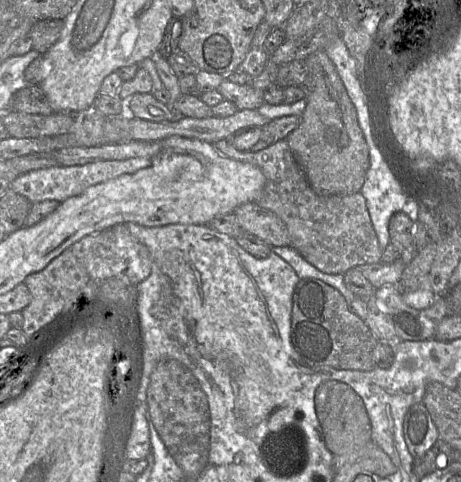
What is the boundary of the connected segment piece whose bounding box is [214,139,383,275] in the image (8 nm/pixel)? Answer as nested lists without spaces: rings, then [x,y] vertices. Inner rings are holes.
[[[227,139],[214,143],[224,156],[261,169],[265,176],[264,188],[255,201],[260,207],[275,213],[285,224],[290,236],[290,247],[307,262],[327,274],[345,274],[358,265],[375,264],[381,261],[383,250],[373,228],[366,201],[360,192],[348,195],[322,196],[310,186],[304,172],[293,155],[286,139],[280,140],[257,152],[239,151]]]

